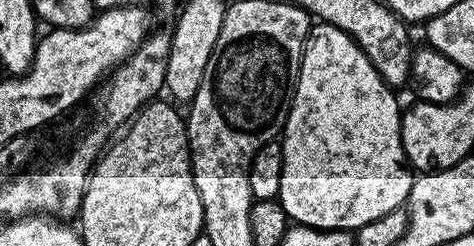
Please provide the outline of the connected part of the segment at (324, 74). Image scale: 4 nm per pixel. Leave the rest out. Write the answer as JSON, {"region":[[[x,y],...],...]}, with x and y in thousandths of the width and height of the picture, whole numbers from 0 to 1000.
{"region":[[[681,89],[660,93],[650,159],[641,171],[641,215],[633,240],[633,297],[624,321],[624,370],[616,378],[616,427],[599,500],[595,541],[595,756],[589,821],[599,841],[610,898],[646,927],[690,927],[694,935],[749,935],[772,919],[772,902],[789,902],[789,886],[806,886],[806,870],[823,870],[823,854],[852,846],[873,728],[871,687],[852,642],[852,598],[844,557],[844,480],[848,423],[835,411],[838,378],[819,354],[816,333],[789,285],[781,236],[722,122]]]}

